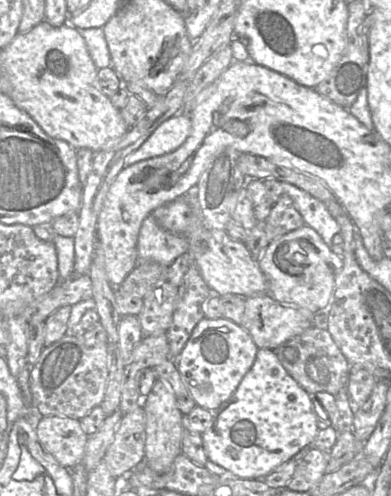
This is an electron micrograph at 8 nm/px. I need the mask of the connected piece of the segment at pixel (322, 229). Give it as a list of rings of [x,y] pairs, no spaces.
[[[282,182],[281,187],[283,194],[293,200],[304,224],[315,230],[334,254],[342,257],[344,253],[343,244],[338,246],[332,244],[333,236],[340,233],[341,228],[331,216],[325,204],[292,184]]]

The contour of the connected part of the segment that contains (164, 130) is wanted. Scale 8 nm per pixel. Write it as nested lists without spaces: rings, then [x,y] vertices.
[[[178,113],[161,123],[148,139],[128,155],[124,166],[171,153],[179,148],[191,132],[191,119],[185,113]]]

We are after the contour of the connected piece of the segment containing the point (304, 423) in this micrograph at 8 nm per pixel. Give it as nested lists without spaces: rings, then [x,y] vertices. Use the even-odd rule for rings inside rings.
[[[259,349],[255,362],[233,396],[214,413],[213,424],[202,434],[208,460],[239,479],[264,479],[291,460],[301,449],[313,445],[320,430],[311,396],[287,373],[274,351]]]

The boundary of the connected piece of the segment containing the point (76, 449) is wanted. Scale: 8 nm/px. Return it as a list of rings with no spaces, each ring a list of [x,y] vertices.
[[[46,416],[35,422],[35,431],[42,448],[64,468],[80,463],[89,436],[82,430],[80,420],[64,416]]]

